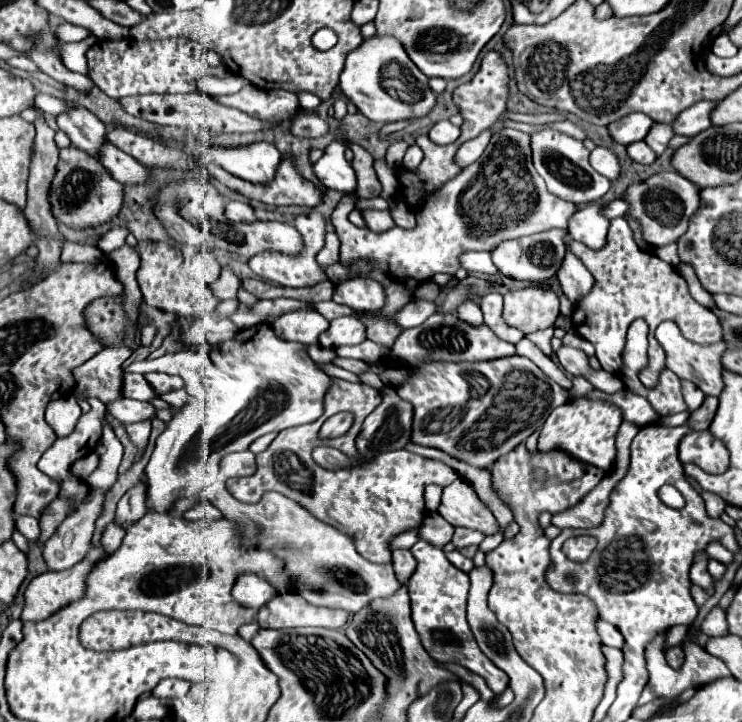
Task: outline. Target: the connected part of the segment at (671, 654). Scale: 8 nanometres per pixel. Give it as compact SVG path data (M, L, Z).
M671 646L671 648L667 648L667 662L669 662L673 668L681 668L681 664L683 664L683 648L681 648L681 646Z

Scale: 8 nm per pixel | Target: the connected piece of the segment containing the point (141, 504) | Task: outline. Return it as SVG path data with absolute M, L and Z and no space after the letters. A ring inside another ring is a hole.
M139 482L135 488L131 488L117 506L117 516L115 516L115 524L121 528L129 528L131 524L135 524L139 518L145 516L147 512L147 494L145 494L147 486L145 482Z

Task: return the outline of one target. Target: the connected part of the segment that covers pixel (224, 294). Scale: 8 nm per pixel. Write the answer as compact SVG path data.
M223 266L219 280L211 284L211 288L213 288L213 292L215 292L215 296L219 298L219 301L236 298L240 286L241 281L229 266Z

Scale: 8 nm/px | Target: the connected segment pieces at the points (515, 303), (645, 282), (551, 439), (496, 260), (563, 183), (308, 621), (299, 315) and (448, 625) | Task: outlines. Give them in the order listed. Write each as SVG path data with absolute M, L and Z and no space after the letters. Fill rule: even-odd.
M525 288L505 294L503 318L509 326L531 334L553 326L559 316L559 298L553 290Z
M625 218L611 220L607 246L603 250L591 250L581 242L571 242L569 250L581 258L581 262L595 278L593 290L573 310L573 326L595 346L595 356L603 370L615 372L621 368L627 328L637 318L643 318L649 326L649 360L647 366L639 372L639 380L645 388L653 388L659 382L661 370L665 368L665 352L655 340L655 328L663 320L673 320L679 326L681 334L697 344L713 344L721 340L723 332L717 316L691 298L687 282L671 264L663 262L655 252L645 252L635 244Z
M571 398L563 406L555 408L551 416L545 420L541 434L539 434L539 444L537 448L541 452L551 452L551 450L563 450L571 458L591 464L595 468L601 468L609 472L615 464L615 434L623 422L623 412L611 404L609 400L599 400L599 398Z
M547 230L547 232L531 234L525 238L507 240L491 252L493 264L499 268L503 276L509 276L521 282L547 282L549 278L557 274L565 258L565 252L567 252L565 240L567 240L567 230Z
M543 128L529 134L531 138L531 152L533 152L533 166L547 182L547 190L563 200L573 204L591 204L599 202L601 196L609 190L611 182L595 172L589 164L589 150L583 146L581 140L575 140L555 128Z
M289 592L289 594L277 594L277 598L261 606L257 624L261 628L295 628L295 626L341 628L347 622L347 616L349 614L345 610L317 608L299 594Z
M295 310L279 316L273 324L275 334L283 340L299 342L305 346L317 344L319 334L329 328L329 322L315 310Z
M419 542L411 548L413 556L419 562L419 574L413 574L407 582L409 588L409 596L411 596L411 618L415 624L415 630L419 632L421 644L427 650L427 654L435 660L435 662L457 662L461 666L465 666L467 670L483 676L489 684L489 688L495 694L495 700L503 694L503 690L509 686L509 676L499 670L477 646L473 632L469 630L467 618L465 618L465 606L467 606L467 596L469 592L469 576L455 568L453 564L449 566L447 556L441 548L435 548L429 542ZM435 576L439 580L445 578L443 586L439 588L439 580L435 580Z

